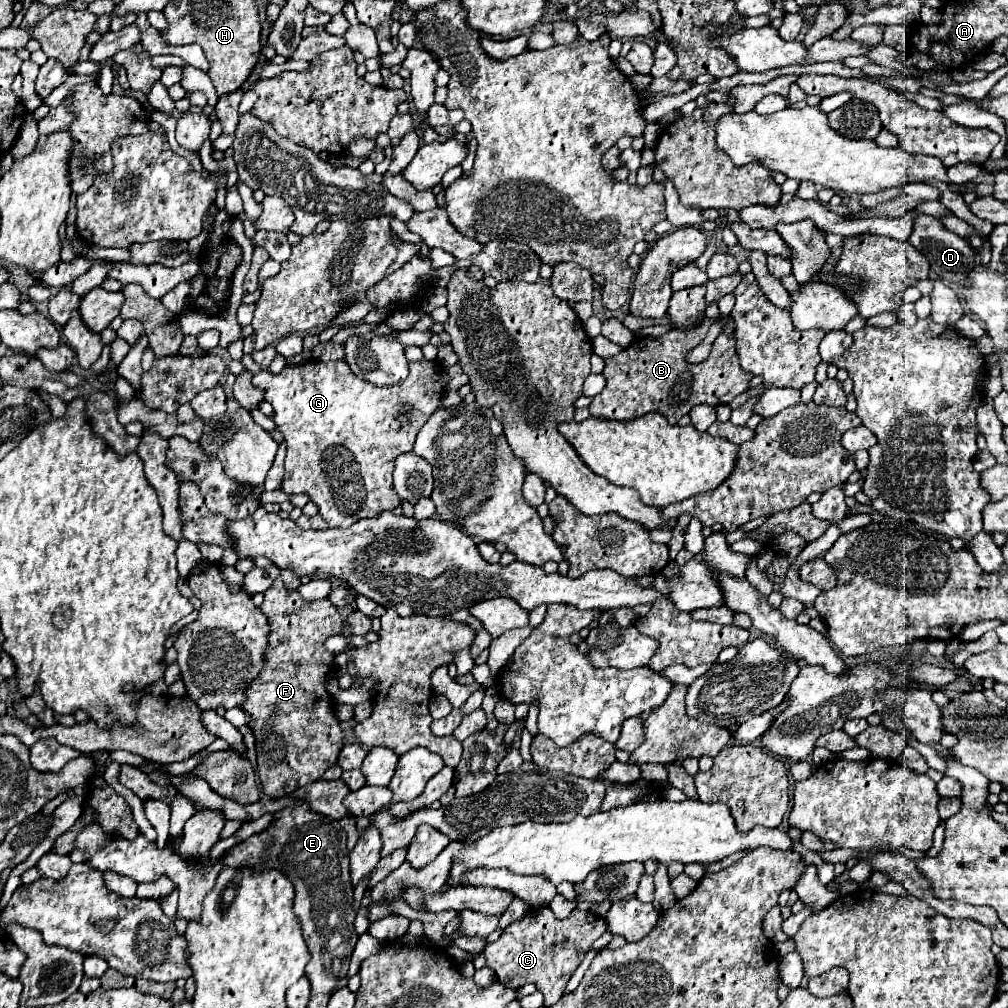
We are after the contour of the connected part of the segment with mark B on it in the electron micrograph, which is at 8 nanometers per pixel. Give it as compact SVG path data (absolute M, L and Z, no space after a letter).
M704 321L690 329L672 329L660 337L640 337L620 355L606 359L606 387L600 395L592 397L590 415L608 421L632 421L646 413L660 413L670 425L676 425L694 405L706 403L716 407L730 403L736 395L744 393L752 375L740 367L734 337L730 333L720 333L716 337L706 361L686 361L686 353L702 343L708 325L710 323Z

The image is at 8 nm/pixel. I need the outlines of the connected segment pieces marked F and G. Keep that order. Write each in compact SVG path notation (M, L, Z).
M280 577L264 592L260 611L268 617L270 623L266 665L262 669L262 675L248 687L248 701L242 705L242 709L250 713L250 727L256 735L258 775L262 791L270 799L280 799L294 793L296 787L318 781L324 771L336 763L336 757L344 745L332 699L326 691L326 679L334 673L330 671L334 665L334 657L324 649L326 637L344 631L344 617L330 603L330 599L308 603L298 595L298 591L288 590Z
M310 359L304 365L286 365L282 373L258 371L252 375L254 387L266 391L266 401L274 407L272 421L288 443L286 471L280 489L284 493L308 493L318 505L322 519L328 527L346 529L360 519L376 517L382 511L390 511L400 505L400 497L392 487L394 459L400 453L412 451L414 439L426 419L438 409L444 395L440 383L440 363L438 361L418 361L410 363L410 375L402 385L376 387L358 379L346 361L318 361Z

